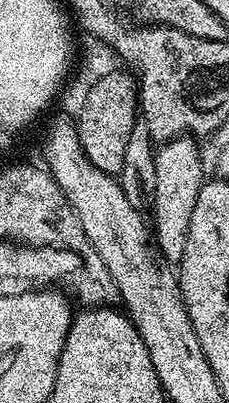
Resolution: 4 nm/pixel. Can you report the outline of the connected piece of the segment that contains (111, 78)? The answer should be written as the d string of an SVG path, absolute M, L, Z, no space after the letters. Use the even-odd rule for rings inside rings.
M114 68L109 75L103 76L91 88L84 102L84 111L75 122L85 158L103 173L114 176L121 173L131 128L135 128L139 121L139 82L130 74L124 74L121 68Z

